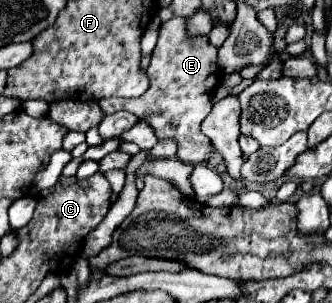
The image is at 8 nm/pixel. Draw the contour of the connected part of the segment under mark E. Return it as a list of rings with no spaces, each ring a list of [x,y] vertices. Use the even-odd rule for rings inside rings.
[[[173,17],[161,23],[159,39],[151,55],[147,75],[151,85],[145,95],[137,99],[101,99],[101,109],[105,109],[105,113],[109,115],[117,111],[131,111],[139,119],[147,121],[159,139],[177,139],[177,159],[185,163],[207,161],[213,147],[209,145],[209,137],[201,133],[201,121],[209,115],[213,107],[209,103],[209,91],[213,95],[219,85],[221,69],[217,49],[207,43],[205,35],[191,37],[187,33],[187,19]]]

